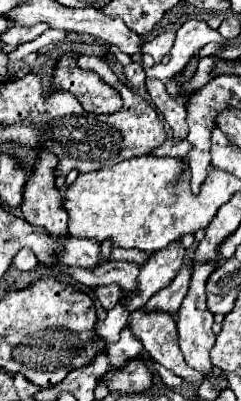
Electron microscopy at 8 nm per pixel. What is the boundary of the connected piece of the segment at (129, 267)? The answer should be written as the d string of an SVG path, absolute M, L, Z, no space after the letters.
M110 261L110 263L104 263L100 269L94 269L94 271L76 269L76 267L68 269L68 271L74 277L74 281L84 283L92 289L100 287L100 285L116 283L124 291L134 291L134 283L136 283L140 267L136 263L128 263L128 261Z

